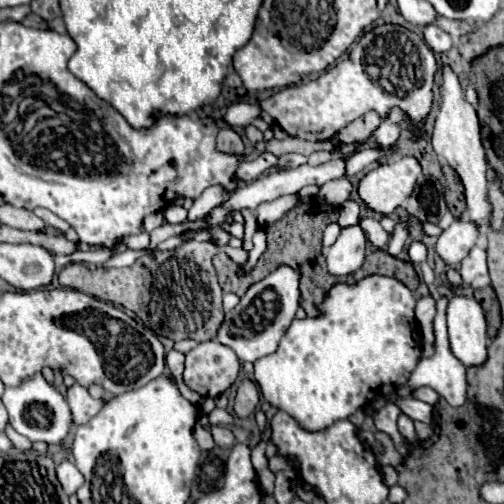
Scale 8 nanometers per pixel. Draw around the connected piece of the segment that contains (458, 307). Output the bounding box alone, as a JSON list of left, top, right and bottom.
[448,296,486,368]

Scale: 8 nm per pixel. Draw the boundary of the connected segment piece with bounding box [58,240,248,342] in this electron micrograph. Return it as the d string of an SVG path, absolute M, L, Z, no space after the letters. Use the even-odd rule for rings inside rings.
M190 240L184 242L182 246L166 252L152 252L142 256L134 266L122 268L118 272L106 272L104 268L98 266L94 272L82 264L70 264L66 266L60 274L58 280L64 288L80 290L80 292L92 292L92 282L94 276L98 278L98 296L104 302L116 302L118 306L132 310L148 328L152 328L158 336L166 336L174 342L192 338L196 342L206 342L216 338L216 330L224 320L224 310L222 310L222 288L216 280L216 272L212 266L212 258L218 252L226 252L234 264L242 264L248 254L242 248L218 248L214 242L198 242ZM110 274L124 274L124 276L110 276ZM110 280L120 280L118 294L114 292L112 296L106 296L110 288Z

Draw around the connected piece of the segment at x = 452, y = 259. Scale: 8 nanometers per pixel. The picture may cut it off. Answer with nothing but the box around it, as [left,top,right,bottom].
[436,218,478,266]

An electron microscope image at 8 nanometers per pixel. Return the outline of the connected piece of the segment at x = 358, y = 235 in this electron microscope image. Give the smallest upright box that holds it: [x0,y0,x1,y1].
[328,226,366,276]

